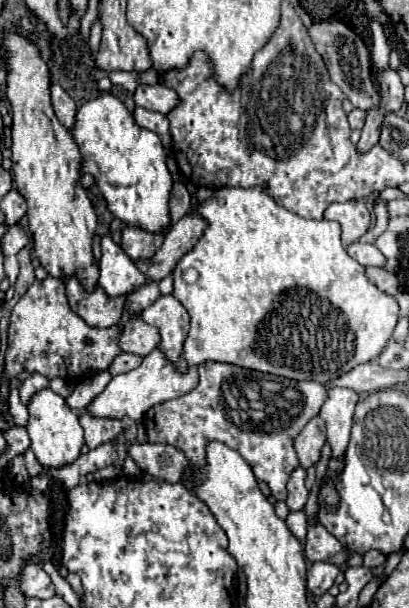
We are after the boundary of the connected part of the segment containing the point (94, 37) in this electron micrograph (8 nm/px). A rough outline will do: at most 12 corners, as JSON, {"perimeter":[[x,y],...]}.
{"perimeter":[[98,17],[91,28],[88,42],[95,60],[100,46],[102,25]]}

